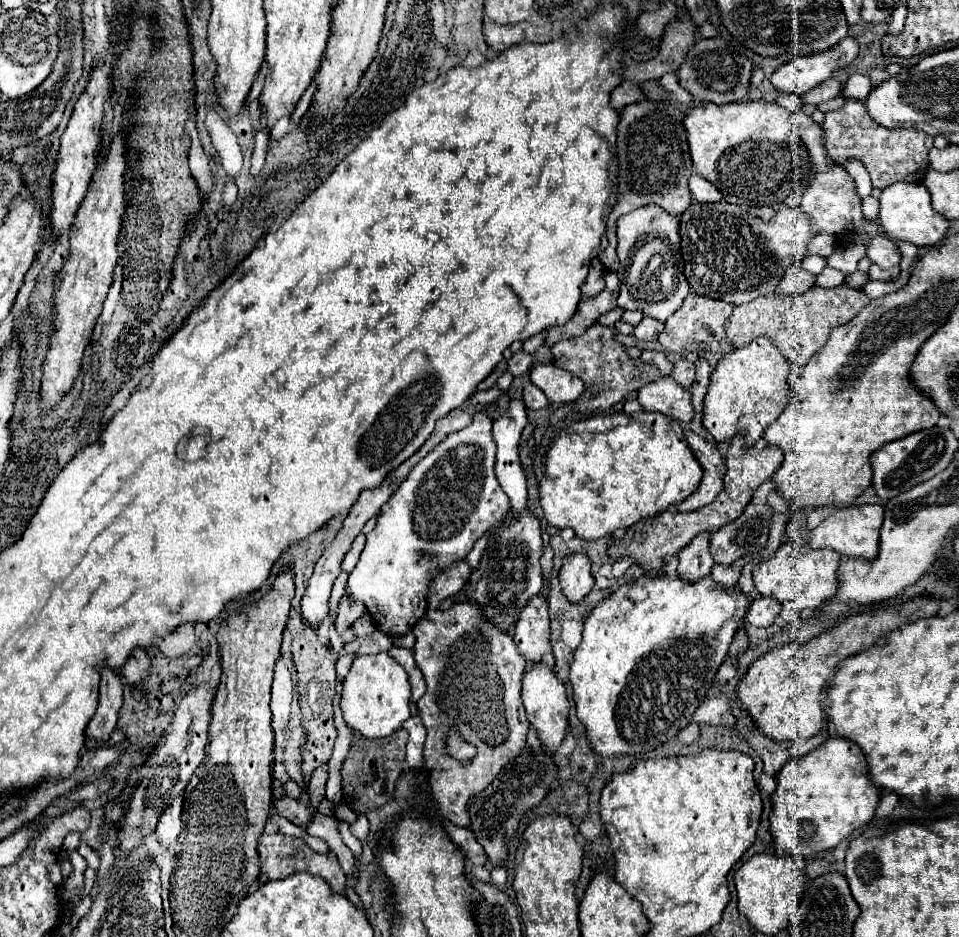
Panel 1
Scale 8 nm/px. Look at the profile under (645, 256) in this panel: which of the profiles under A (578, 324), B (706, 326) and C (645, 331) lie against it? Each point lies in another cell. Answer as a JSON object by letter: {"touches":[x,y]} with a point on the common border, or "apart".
{"A":{"touches":[617,299]},"B":{"touches":[677,309]},"C":{"touches":[655,318]}}

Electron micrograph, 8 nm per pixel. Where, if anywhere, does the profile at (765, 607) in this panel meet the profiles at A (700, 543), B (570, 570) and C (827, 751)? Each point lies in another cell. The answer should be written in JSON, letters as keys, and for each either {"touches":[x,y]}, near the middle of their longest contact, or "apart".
{"A":"apart","B":"apart","C":"apart"}

